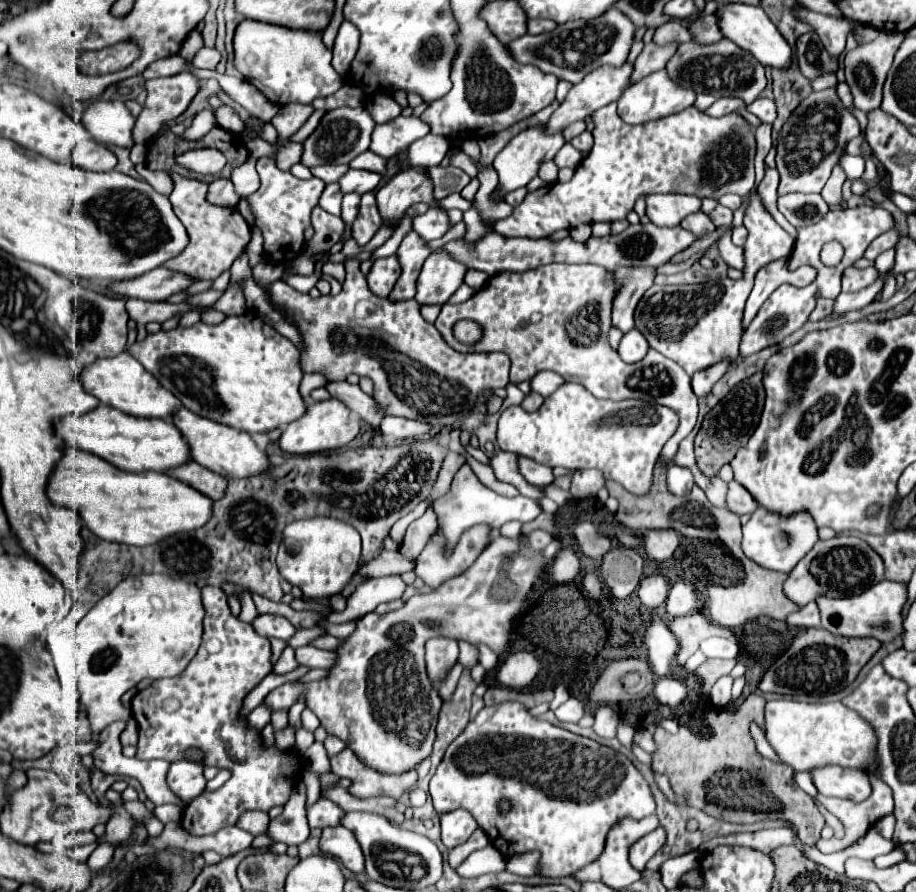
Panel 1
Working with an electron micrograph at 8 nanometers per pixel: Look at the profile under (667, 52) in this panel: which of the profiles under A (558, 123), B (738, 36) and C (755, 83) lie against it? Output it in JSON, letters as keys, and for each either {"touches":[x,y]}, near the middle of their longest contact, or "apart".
{"A":{"touches":[631,73]},"B":"apart","C":{"touches":[672,55]}}

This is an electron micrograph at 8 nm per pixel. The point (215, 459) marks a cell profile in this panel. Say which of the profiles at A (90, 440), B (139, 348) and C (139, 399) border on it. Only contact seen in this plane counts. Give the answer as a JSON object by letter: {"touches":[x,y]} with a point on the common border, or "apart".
{"A":{"touches":[182,438]},"B":{"touches":[216,421]},"C":{"touches":[174,411]}}

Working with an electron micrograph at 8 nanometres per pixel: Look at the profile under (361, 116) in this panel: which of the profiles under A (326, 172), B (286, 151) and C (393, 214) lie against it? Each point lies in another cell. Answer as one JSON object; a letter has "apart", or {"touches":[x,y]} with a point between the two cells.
{"A":{"touches":[328,163]},"B":{"touches":[302,152]},"C":"apart"}

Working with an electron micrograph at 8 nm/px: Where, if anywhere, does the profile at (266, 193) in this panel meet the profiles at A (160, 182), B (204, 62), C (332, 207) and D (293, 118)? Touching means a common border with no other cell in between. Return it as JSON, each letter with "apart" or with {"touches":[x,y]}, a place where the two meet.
{"A":"apart","B":"apart","C":{"touches":[322,193]},"D":"apart"}

